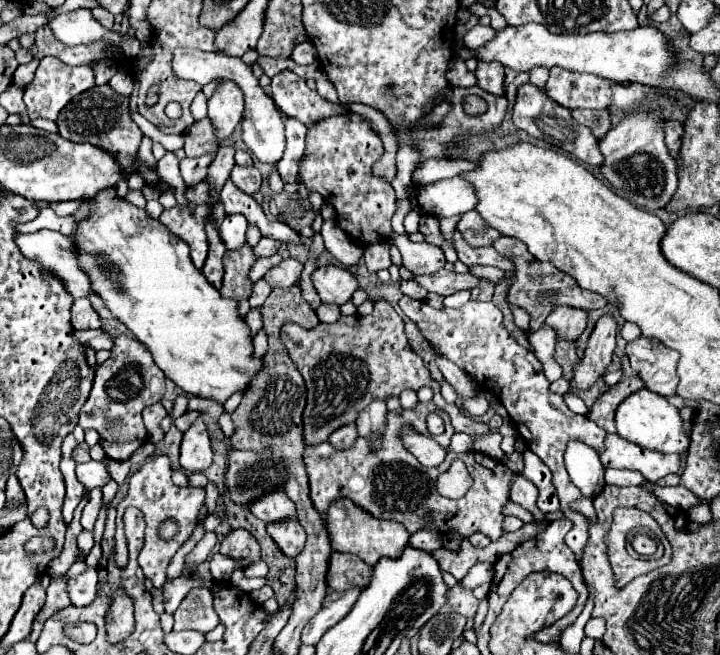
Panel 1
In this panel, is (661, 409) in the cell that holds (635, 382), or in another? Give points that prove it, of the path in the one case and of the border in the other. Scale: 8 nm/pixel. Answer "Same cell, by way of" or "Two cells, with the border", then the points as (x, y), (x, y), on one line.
Two cells, with the border (617, 434), (615, 426), (617, 406), (634, 391), (645, 388)

